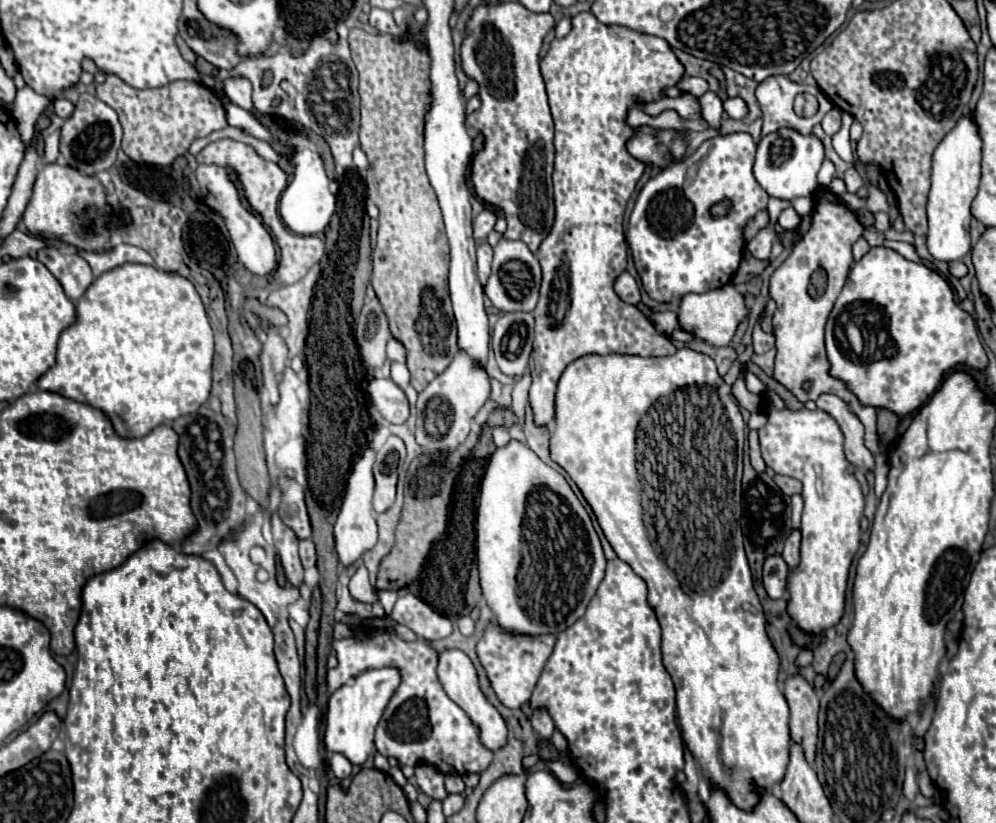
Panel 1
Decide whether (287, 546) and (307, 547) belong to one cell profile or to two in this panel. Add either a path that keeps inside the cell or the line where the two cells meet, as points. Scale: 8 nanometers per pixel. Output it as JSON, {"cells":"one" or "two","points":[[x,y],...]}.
{"cells":"two","points":[[300,540],[300,543],[298,544],[298,554],[302,566],[305,570]]}

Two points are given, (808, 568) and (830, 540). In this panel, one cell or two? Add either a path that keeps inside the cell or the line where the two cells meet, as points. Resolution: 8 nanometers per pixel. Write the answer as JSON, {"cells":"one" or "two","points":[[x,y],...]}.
{"cells":"one","points":[[812,550]]}

